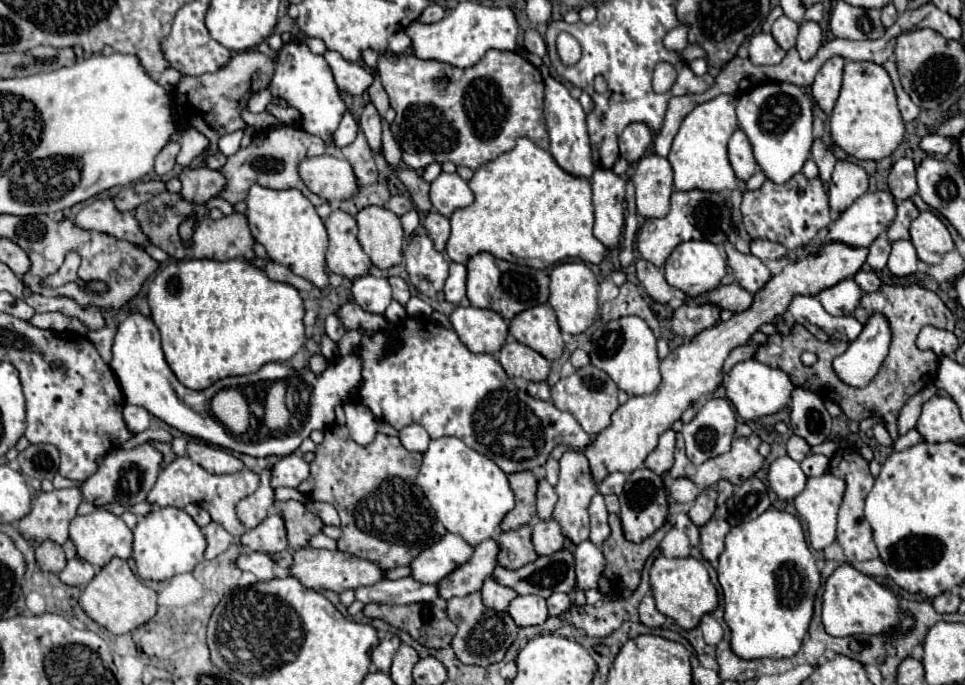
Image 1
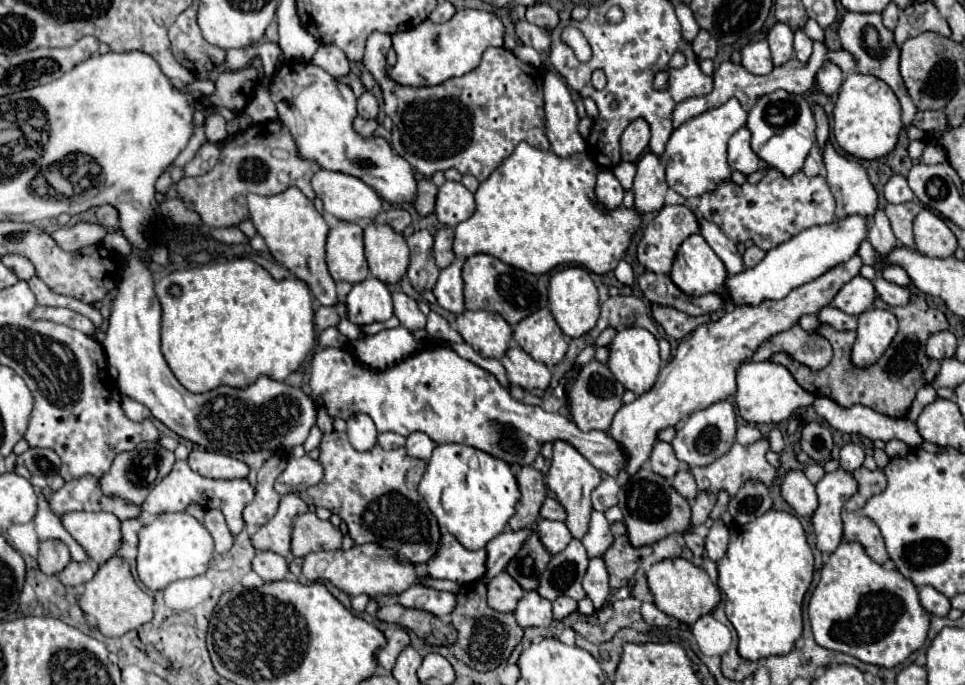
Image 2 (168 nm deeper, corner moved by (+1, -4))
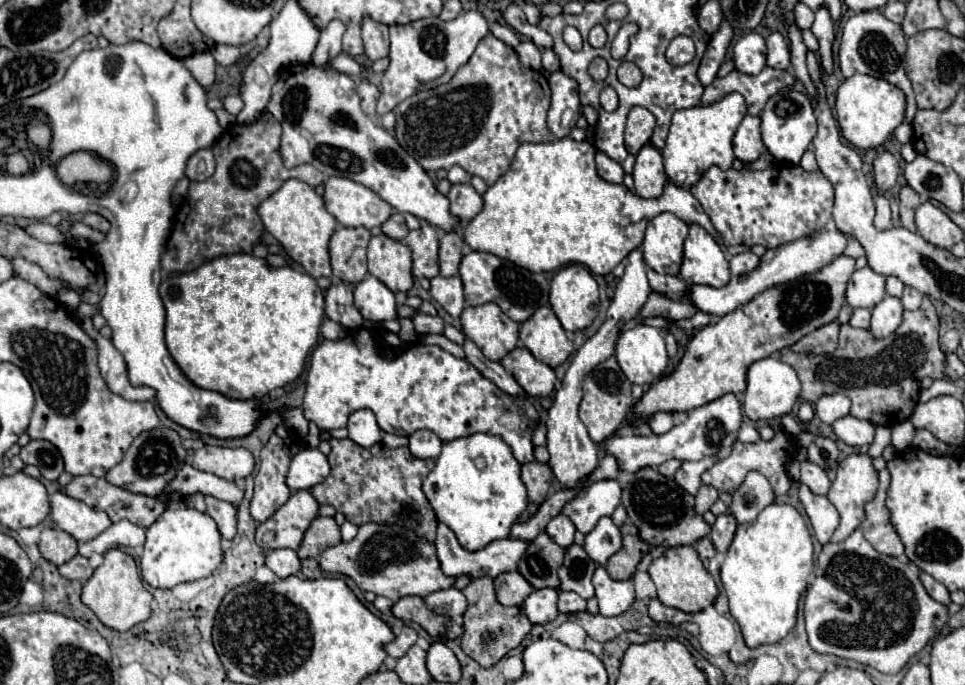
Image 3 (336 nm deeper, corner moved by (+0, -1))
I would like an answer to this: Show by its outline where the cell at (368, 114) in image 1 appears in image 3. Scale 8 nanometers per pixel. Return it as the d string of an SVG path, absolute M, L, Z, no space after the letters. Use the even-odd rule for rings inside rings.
M361 82L357 92L361 96L361 108L363 108L363 112L373 116L375 114L375 104L377 104L377 98L379 98L379 88L375 84L371 84L371 82Z

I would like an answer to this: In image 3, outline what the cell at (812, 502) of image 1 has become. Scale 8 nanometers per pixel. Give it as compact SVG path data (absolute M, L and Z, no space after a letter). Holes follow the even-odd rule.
M853 454L853 456L847 456L843 462L839 462L837 478L831 482L831 488L827 492L829 502L839 512L839 526L833 532L833 536L831 536L829 542L841 542L841 540L845 540L861 524L861 520L865 518L863 504L869 502L875 496L875 492L877 492L877 472L875 472L875 468L871 464L871 458L867 454Z

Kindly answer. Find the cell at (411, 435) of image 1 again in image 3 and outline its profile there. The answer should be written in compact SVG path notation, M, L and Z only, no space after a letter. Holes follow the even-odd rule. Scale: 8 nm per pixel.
M417 430L409 436L409 450L417 458L437 458L441 444L443 442L431 430Z

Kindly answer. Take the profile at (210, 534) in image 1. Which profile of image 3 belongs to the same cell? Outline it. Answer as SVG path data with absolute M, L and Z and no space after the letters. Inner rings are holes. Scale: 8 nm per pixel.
M213 496L205 498L207 502L207 514L217 522L219 532L225 540L233 540L235 538L235 526L237 526L237 510L223 500L217 500Z

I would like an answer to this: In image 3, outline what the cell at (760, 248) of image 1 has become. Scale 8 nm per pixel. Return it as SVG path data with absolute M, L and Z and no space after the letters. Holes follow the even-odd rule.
M743 252L731 258L731 272L733 274L745 274L751 272L753 268L757 268L759 264L759 256L755 256L753 252Z

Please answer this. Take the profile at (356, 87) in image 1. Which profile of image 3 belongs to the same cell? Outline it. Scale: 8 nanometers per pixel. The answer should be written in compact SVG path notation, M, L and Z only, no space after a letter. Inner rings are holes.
M333 20L325 30L321 30L319 44L313 52L313 64L317 66L327 66L331 60L335 60L343 50L341 50L341 38L343 38L345 26L339 20Z

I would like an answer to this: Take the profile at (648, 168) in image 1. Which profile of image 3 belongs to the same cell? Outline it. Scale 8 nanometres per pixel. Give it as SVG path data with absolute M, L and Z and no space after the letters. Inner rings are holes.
M645 144L639 150L633 168L633 180L635 180L635 194L641 198L659 198L663 194L667 176L663 170L661 152L653 144Z

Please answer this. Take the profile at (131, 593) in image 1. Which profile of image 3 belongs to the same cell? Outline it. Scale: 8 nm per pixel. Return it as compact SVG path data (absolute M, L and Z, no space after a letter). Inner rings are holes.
M113 548L105 554L105 562L93 572L93 576L83 586L81 600L85 606L89 606L95 612L95 616L107 628L117 632L127 632L129 628L133 628L139 622L145 622L151 616L153 596L143 588L135 560L129 554Z

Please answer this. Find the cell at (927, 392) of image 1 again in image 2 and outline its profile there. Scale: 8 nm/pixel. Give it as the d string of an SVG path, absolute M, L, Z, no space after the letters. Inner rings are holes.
M924 385L924 387L916 393L916 399L914 399L912 407L910 407L908 419L910 419L910 421L916 421L918 415L922 413L922 409L924 409L928 403L932 403L932 401L936 401L936 389L934 389L932 385Z

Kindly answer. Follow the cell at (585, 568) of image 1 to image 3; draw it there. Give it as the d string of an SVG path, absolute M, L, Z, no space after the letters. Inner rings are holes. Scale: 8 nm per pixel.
M597 564L597 568L595 568L593 586L597 590L599 612L603 616L619 616L635 600L633 582L631 580L627 580L627 582L611 580L607 570L601 564Z

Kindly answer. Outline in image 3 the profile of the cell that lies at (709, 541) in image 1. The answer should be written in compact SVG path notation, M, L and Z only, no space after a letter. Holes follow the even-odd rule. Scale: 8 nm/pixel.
M725 514L717 516L717 520L715 520L713 528L711 528L711 534L709 534L713 546L717 548L717 552L721 552L721 554L727 552L729 544L733 542L735 528L737 528L737 520L733 516L725 516Z

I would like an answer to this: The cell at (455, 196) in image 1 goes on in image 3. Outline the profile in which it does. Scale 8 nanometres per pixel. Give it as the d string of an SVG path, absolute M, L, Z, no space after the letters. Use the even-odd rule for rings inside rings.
M453 184L447 198L451 202L449 206L451 214L459 218L463 224L469 222L473 216L477 216L483 208L483 200L471 184Z

